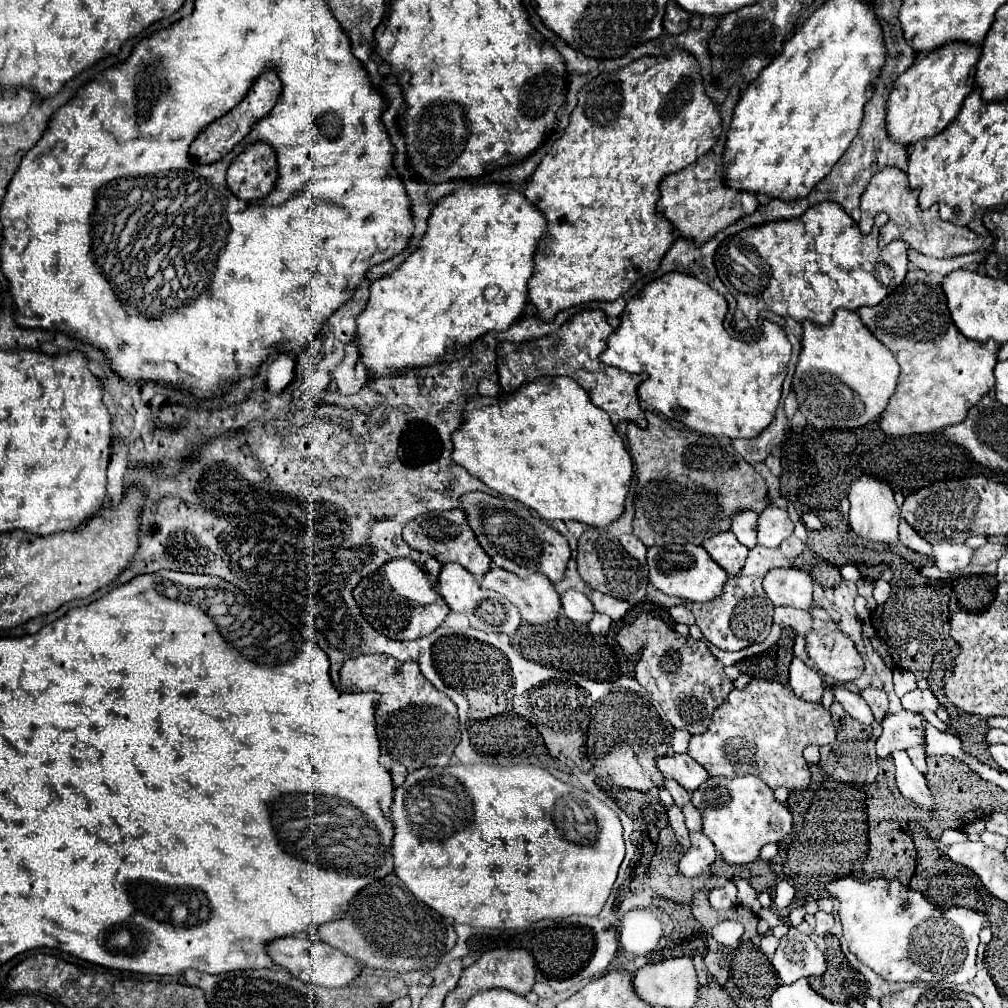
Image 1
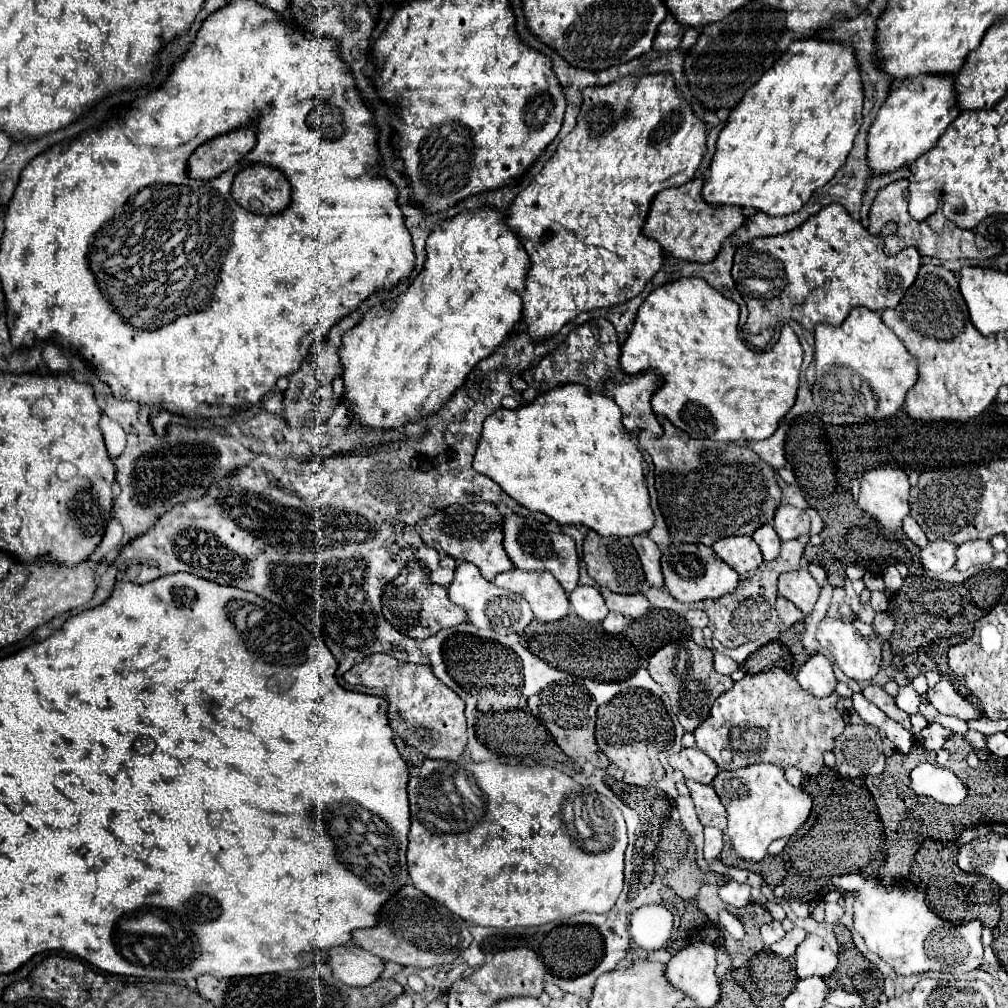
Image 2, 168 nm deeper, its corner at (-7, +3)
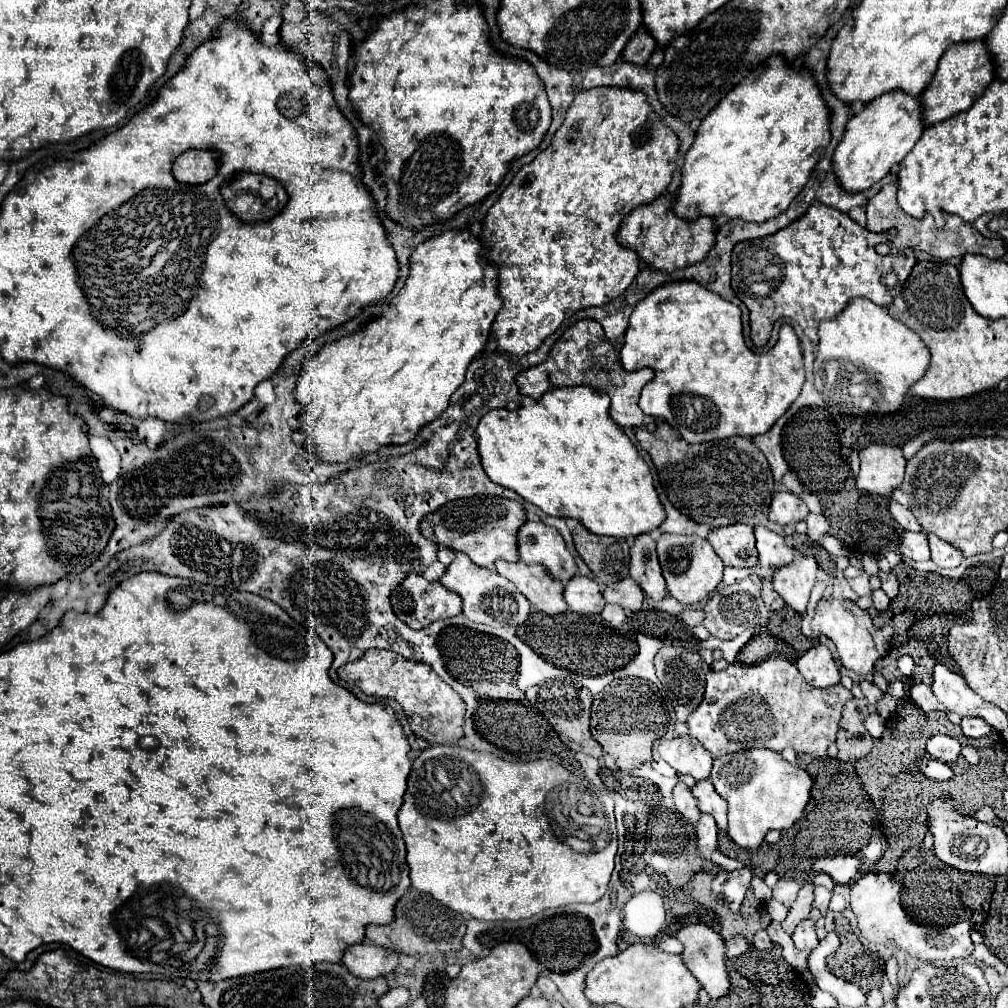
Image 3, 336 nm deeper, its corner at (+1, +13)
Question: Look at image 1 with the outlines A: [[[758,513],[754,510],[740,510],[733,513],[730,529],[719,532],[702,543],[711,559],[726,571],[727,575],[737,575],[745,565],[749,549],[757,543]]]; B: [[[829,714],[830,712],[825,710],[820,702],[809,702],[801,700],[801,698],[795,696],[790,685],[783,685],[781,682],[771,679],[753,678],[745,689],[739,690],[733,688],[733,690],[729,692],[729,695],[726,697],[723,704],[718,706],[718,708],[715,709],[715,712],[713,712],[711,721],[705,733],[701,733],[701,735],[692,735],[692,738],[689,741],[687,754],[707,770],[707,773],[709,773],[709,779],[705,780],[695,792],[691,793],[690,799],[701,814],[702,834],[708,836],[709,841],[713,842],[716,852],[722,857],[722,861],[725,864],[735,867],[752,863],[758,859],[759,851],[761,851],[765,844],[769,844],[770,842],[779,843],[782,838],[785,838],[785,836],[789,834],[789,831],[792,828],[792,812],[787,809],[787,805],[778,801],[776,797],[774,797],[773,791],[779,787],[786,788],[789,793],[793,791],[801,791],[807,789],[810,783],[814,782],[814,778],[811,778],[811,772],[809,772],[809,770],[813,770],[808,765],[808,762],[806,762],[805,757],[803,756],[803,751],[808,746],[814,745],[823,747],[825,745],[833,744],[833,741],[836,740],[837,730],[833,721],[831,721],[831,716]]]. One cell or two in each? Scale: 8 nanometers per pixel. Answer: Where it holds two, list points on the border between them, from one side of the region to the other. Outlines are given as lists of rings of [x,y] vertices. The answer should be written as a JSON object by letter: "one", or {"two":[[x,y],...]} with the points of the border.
{"A":{"two":[[730,528],[730,531],[748,549]]},"B":{"two":[[709,777],[716,775],[732,778],[739,775],[753,774],[761,779],[772,791]]}}

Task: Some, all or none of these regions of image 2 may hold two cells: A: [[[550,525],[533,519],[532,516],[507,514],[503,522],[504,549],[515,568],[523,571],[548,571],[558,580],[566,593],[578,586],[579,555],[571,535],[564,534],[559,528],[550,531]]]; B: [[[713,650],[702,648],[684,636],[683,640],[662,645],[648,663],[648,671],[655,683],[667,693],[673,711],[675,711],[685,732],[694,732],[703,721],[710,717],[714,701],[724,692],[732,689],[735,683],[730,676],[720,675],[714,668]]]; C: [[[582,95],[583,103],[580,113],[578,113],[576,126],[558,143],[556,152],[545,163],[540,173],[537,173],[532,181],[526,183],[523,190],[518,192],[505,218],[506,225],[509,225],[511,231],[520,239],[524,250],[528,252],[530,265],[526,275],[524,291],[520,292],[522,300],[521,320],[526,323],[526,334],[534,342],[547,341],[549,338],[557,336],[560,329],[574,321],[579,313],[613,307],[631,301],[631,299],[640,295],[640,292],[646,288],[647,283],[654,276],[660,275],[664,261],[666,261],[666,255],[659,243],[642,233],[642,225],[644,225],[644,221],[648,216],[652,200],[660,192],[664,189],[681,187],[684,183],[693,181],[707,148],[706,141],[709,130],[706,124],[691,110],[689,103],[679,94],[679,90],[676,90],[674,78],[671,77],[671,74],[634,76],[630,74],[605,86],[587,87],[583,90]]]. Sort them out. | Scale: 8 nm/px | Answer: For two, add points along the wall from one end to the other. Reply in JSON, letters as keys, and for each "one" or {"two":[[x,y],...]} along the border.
{"A":"one","B":"one","C":"one"}

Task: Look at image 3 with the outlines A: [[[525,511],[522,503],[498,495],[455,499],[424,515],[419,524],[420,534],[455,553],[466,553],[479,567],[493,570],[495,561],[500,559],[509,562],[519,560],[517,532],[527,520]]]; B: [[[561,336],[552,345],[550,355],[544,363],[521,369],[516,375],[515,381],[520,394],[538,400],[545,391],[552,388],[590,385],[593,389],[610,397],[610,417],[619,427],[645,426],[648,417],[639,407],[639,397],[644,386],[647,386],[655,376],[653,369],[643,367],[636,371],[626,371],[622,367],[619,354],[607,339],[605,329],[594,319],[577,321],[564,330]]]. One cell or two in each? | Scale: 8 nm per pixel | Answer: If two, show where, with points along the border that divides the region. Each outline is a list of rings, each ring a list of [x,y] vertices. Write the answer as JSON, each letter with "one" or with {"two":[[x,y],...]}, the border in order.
{"A":"one","B":"one"}

